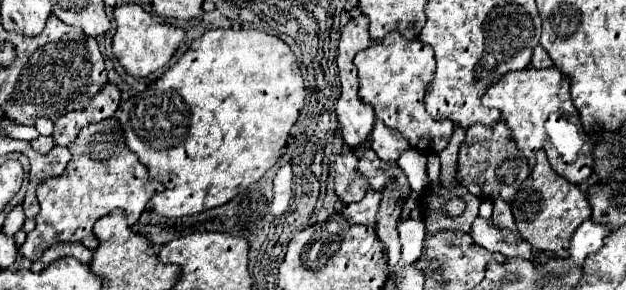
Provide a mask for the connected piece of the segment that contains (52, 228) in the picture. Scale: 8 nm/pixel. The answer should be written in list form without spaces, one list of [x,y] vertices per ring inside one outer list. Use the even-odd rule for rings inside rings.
[[[116,117],[104,119],[84,127],[74,143],[68,145],[72,161],[66,171],[58,177],[42,181],[36,189],[40,201],[40,213],[36,217],[36,229],[28,233],[26,243],[20,249],[22,257],[32,261],[40,259],[42,253],[54,243],[76,241],[88,249],[98,247],[98,239],[92,233],[94,223],[114,209],[124,209],[128,223],[134,225],[152,195],[164,191],[164,185],[148,175],[148,169],[140,163],[124,141],[122,125]]]

